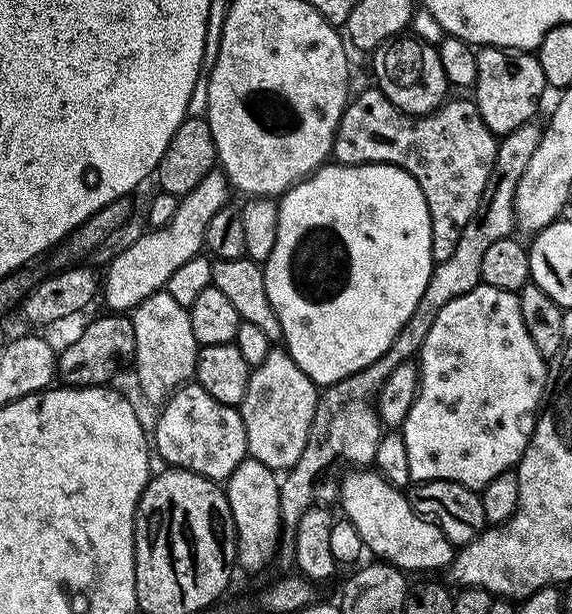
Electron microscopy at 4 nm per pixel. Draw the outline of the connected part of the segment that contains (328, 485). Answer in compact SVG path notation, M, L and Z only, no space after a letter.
M533 121L526 122L499 141L496 160L492 164L484 196L480 196L480 204L472 220L468 220L464 232L460 232L460 240L456 240L456 248L452 248L452 256L435 265L428 280L428 288L424 288L424 296L420 296L420 304L416 304L416 312L408 316L392 348L388 348L388 352L384 352L380 360L368 364L368 368L321 391L304 452L301 453L298 462L285 471L278 488L283 527L297 527L300 524L300 516L304 516L304 512L316 505L337 503L339 475L347 468L366 468L373 463L376 448L380 448L380 440L384 433L382 421L378 418L376 399L388 376L392 376L392 368L411 361L417 355L418 349L428 336L428 331L432 329L436 316L440 316L444 304L456 300L456 296L464 296L464 292L472 292L472 288L480 285L480 263L484 260L484 251L495 240L504 240L515 233L516 188L520 184L520 178L524 176L524 170L528 168L528 160L532 160L532 152L536 152L536 144L540 137L539 127L534 125Z

